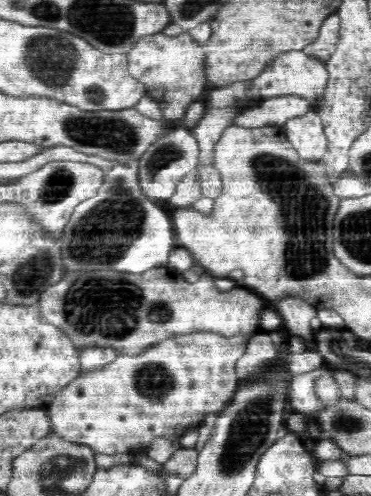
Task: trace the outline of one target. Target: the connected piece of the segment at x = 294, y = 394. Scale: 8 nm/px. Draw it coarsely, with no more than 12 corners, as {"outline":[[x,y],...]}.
{"outline":[[325,364],[296,376],[289,389],[289,410],[315,417],[322,408],[314,388]]}

